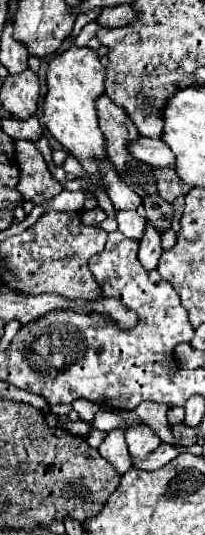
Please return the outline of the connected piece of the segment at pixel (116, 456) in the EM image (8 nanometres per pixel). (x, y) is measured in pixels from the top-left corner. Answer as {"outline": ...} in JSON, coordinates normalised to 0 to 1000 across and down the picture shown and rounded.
{"outline":[[[600,802],[541,806],[512,824],[493,828],[493,850],[580,880],[590,888],[610,888],[639,877],[639,862],[620,850],[620,832],[610,832],[610,817],[600,817]]]}

